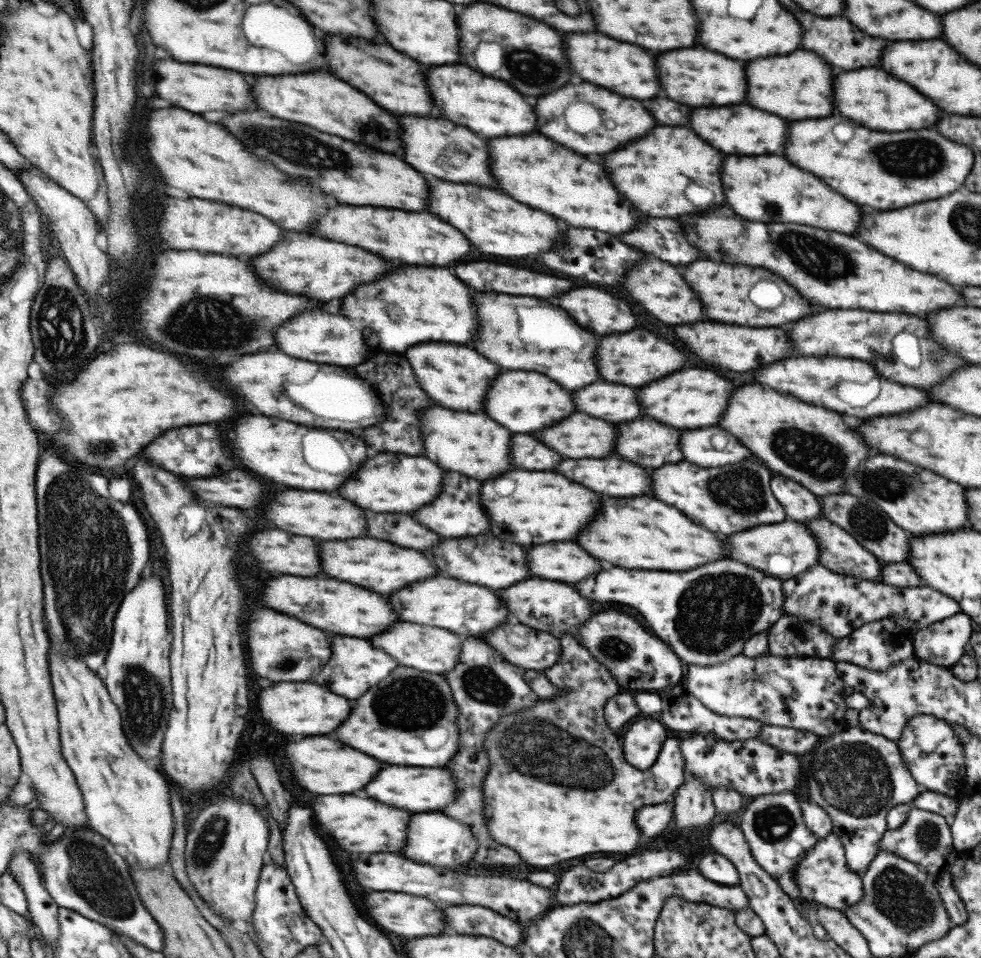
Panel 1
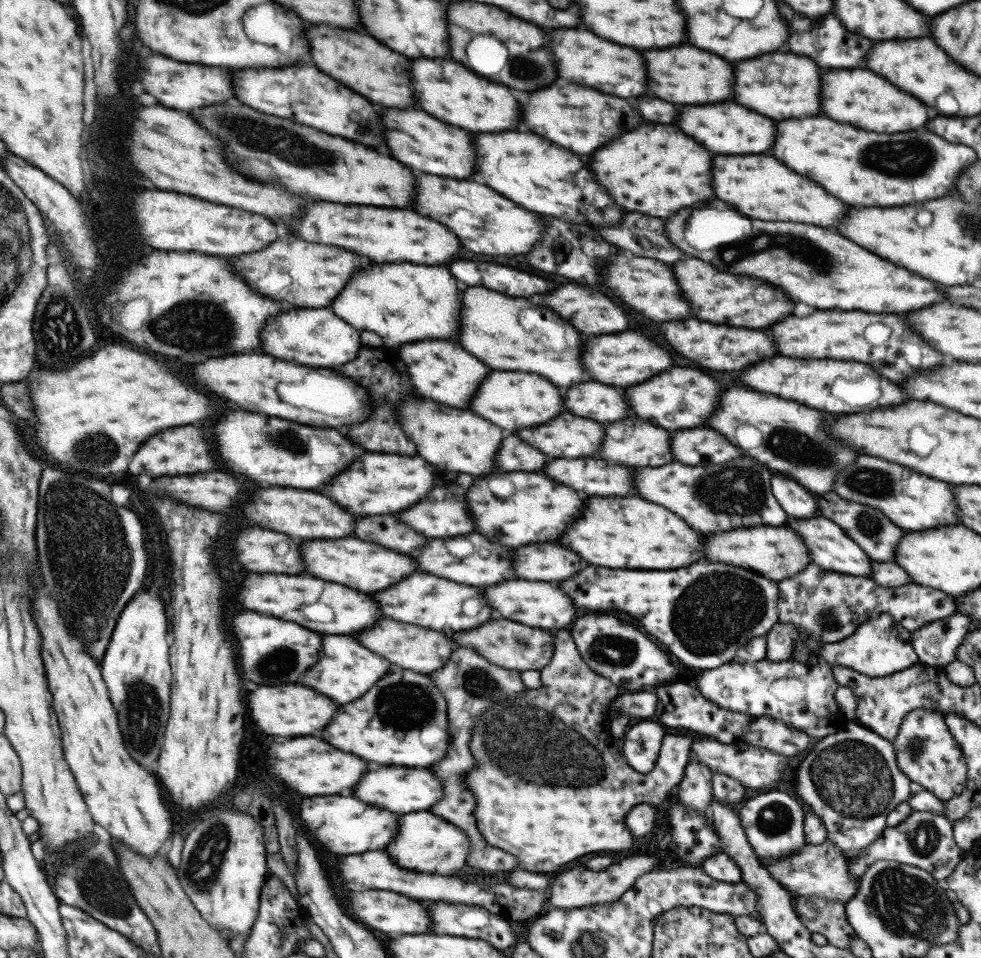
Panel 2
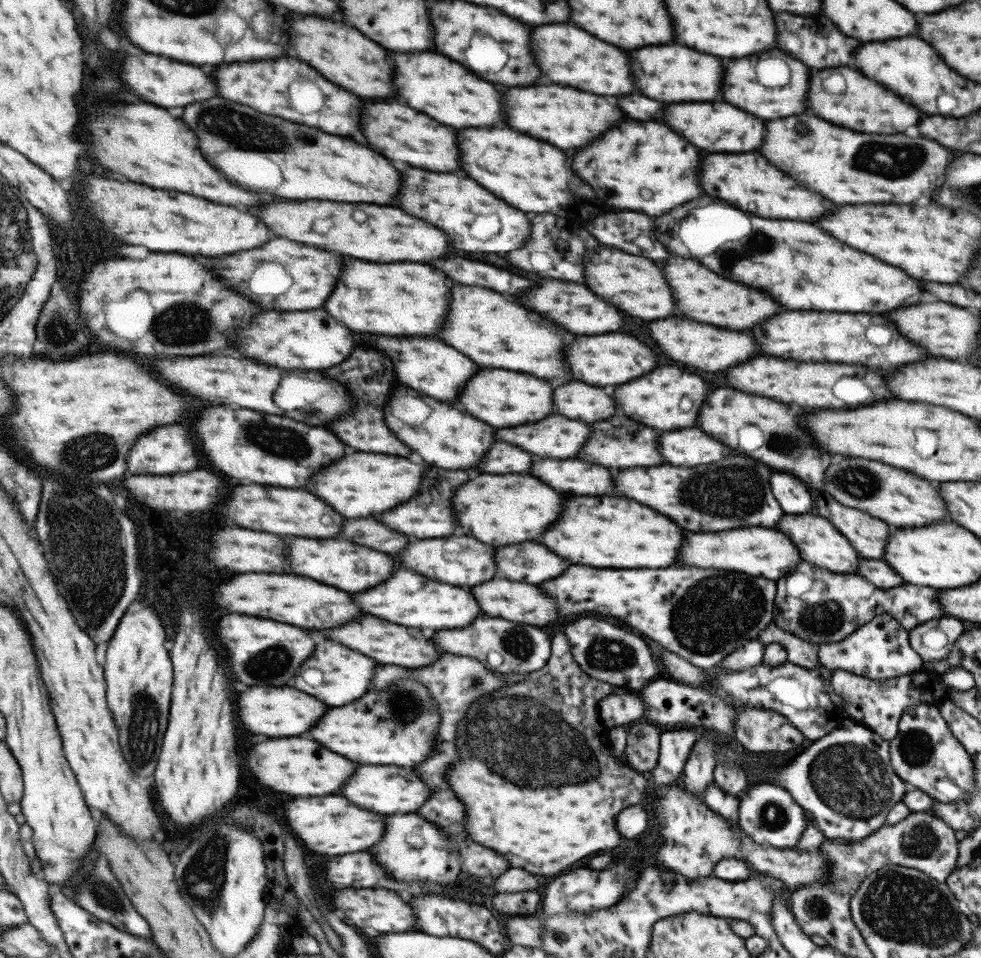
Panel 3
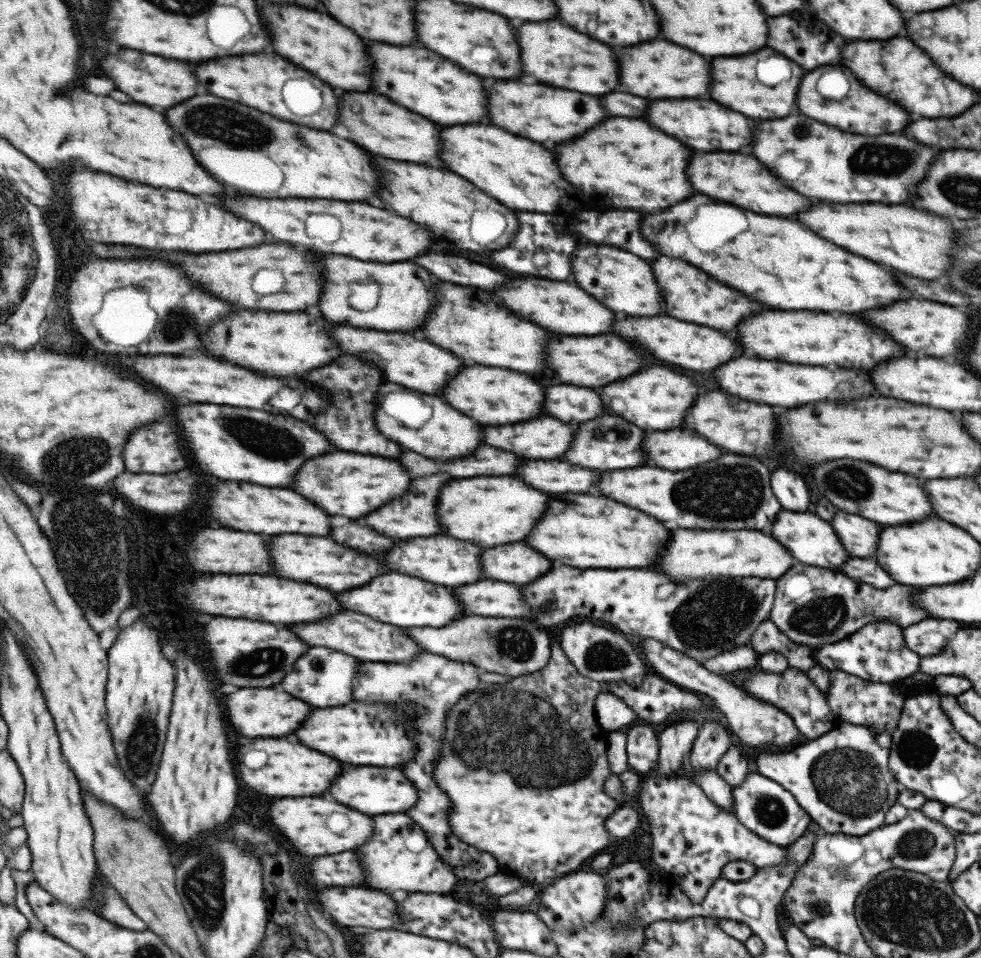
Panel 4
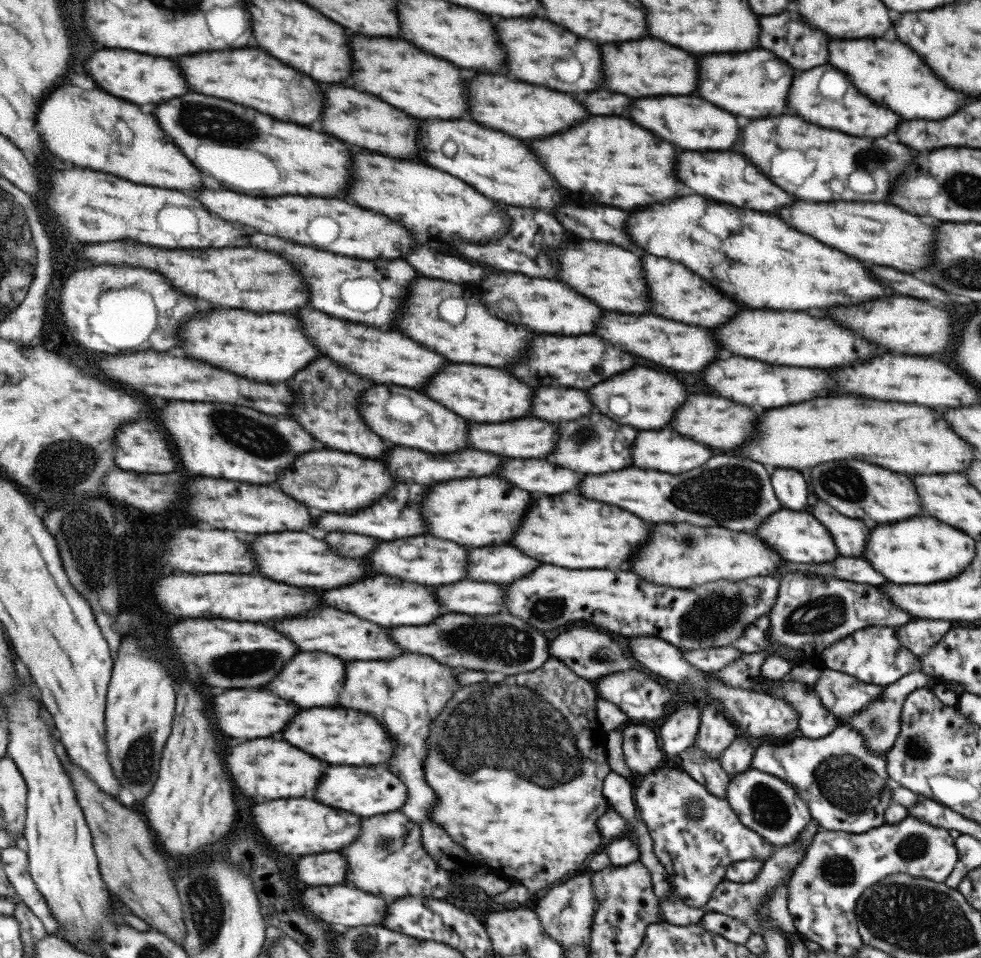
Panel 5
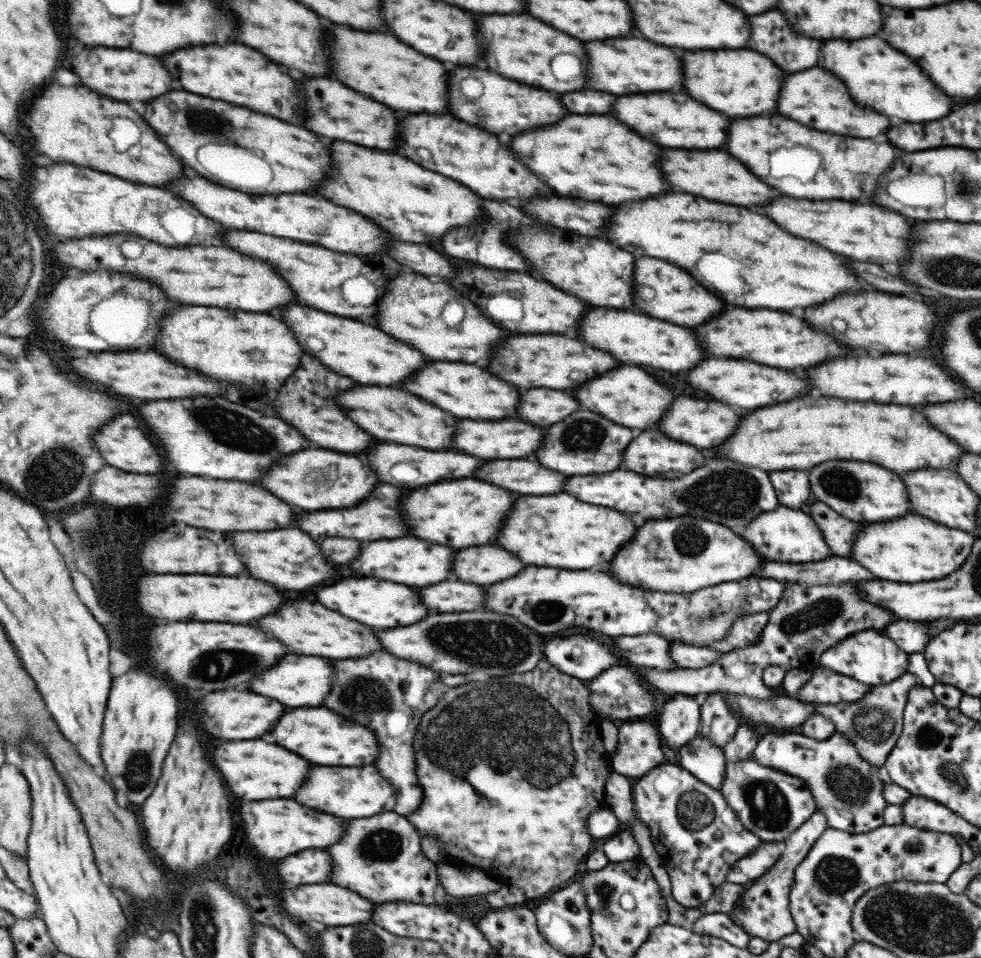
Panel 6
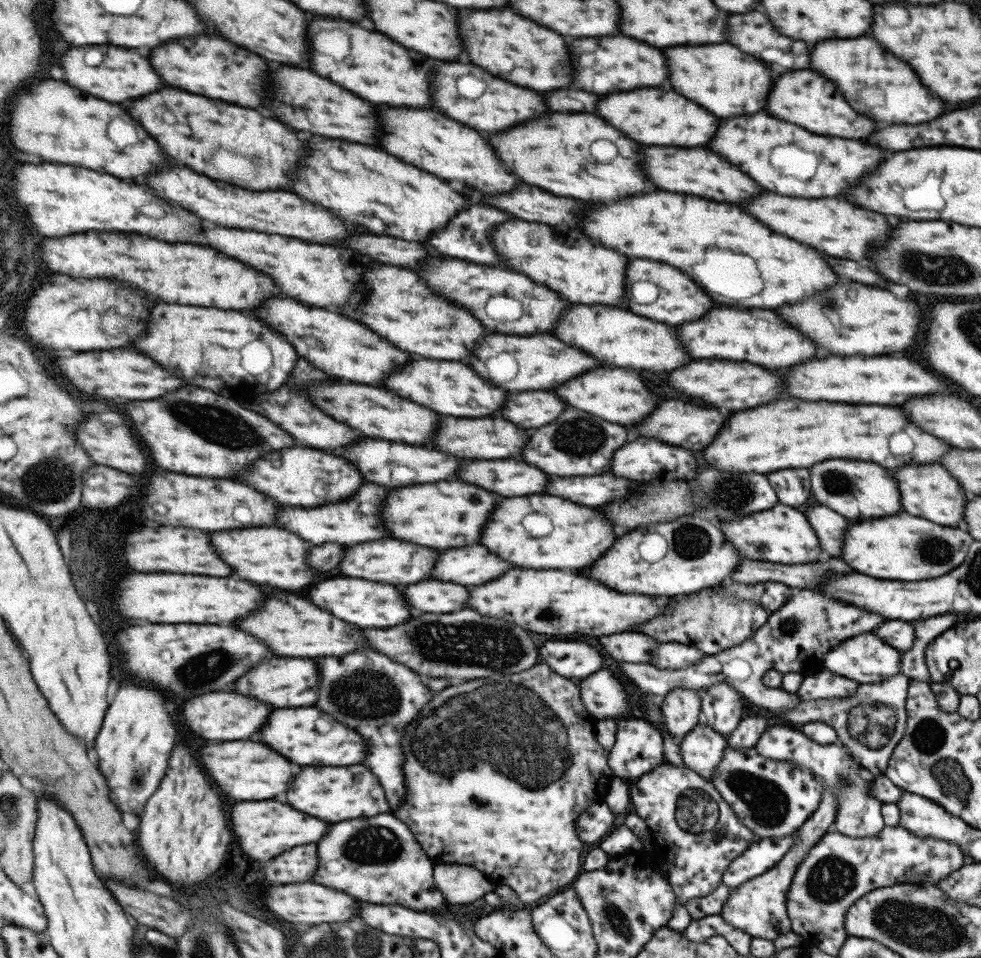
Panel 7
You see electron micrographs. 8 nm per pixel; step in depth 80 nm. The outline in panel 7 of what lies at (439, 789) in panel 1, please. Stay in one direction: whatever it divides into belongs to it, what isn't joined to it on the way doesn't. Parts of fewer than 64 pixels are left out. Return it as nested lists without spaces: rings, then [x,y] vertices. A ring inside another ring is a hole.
[[[307,766],[299,774],[295,774],[295,782],[291,784],[291,790],[285,794],[285,802],[295,806],[297,810],[305,814],[313,814],[315,818],[321,818],[325,822],[343,822],[353,818],[367,818],[381,814],[389,810],[389,804],[385,800],[385,794],[377,782],[377,778],[367,772],[365,766],[329,766],[329,768],[317,768]]]

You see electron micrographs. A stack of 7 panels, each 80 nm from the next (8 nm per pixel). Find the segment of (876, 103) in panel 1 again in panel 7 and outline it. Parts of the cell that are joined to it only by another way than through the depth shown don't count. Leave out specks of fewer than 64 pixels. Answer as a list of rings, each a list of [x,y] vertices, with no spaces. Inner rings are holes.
[[[795,70],[785,72],[773,78],[771,90],[767,92],[767,102],[763,106],[763,112],[767,112],[773,118],[785,120],[789,124],[801,126],[813,134],[823,136],[837,136],[837,138],[861,138],[874,131],[875,124],[859,114],[855,114],[841,94],[835,90],[832,82],[817,76],[811,70]]]

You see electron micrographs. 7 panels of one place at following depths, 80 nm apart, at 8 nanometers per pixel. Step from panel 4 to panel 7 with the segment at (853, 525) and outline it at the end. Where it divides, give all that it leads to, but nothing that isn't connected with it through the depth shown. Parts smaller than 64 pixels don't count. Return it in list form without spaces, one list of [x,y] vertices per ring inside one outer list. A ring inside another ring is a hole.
[[[818,504],[811,505],[811,508],[803,514],[807,516],[807,522],[811,524],[811,528],[819,540],[819,548],[831,557],[839,557],[839,550],[843,544],[841,542],[843,530],[847,528],[845,520],[830,508]]]

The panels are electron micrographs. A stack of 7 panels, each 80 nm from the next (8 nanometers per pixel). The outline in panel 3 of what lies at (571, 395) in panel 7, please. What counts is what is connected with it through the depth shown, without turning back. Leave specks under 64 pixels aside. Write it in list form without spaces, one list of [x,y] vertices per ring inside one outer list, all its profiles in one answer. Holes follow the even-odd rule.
[[[655,368],[641,378],[615,386],[613,400],[621,414],[637,420],[643,426],[659,430],[677,430],[695,424],[697,410],[705,400],[707,392],[707,384],[695,374],[687,374],[679,368]]]

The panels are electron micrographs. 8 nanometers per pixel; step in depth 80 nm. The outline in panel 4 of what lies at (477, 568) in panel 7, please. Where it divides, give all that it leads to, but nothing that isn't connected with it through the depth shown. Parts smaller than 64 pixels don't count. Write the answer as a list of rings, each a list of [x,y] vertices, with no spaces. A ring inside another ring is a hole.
[[[509,544],[481,550],[481,576],[499,582],[525,584],[549,570],[551,562],[525,544]]]

